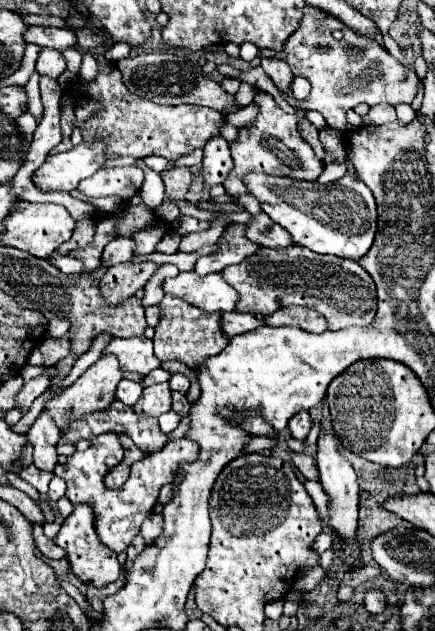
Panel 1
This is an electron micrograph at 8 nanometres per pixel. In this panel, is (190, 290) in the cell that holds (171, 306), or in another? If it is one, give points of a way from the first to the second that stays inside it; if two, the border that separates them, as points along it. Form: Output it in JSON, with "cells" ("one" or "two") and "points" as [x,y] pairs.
{"cells":"two","points":[[165,294],[178,296],[190,303],[190,305],[206,311],[206,313],[222,312]]}

